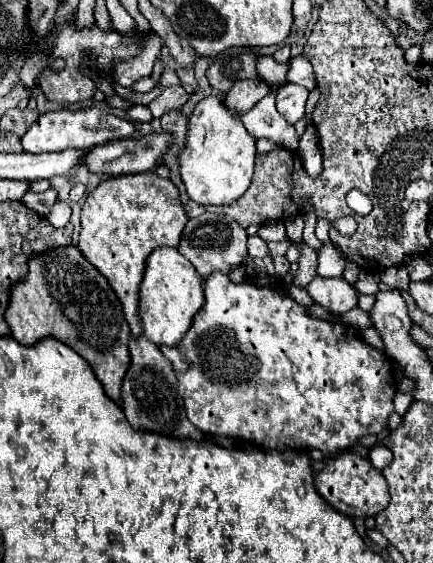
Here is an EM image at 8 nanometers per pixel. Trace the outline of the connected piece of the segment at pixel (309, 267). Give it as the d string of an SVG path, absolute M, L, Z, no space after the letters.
M299 240L297 242L297 248L301 250L301 256L299 256L299 272L295 274L295 280L293 280L293 284L297 284L297 286L307 286L307 282L309 280L313 280L315 278L315 266L317 266L317 252L311 248L311 246L307 246L303 240Z

